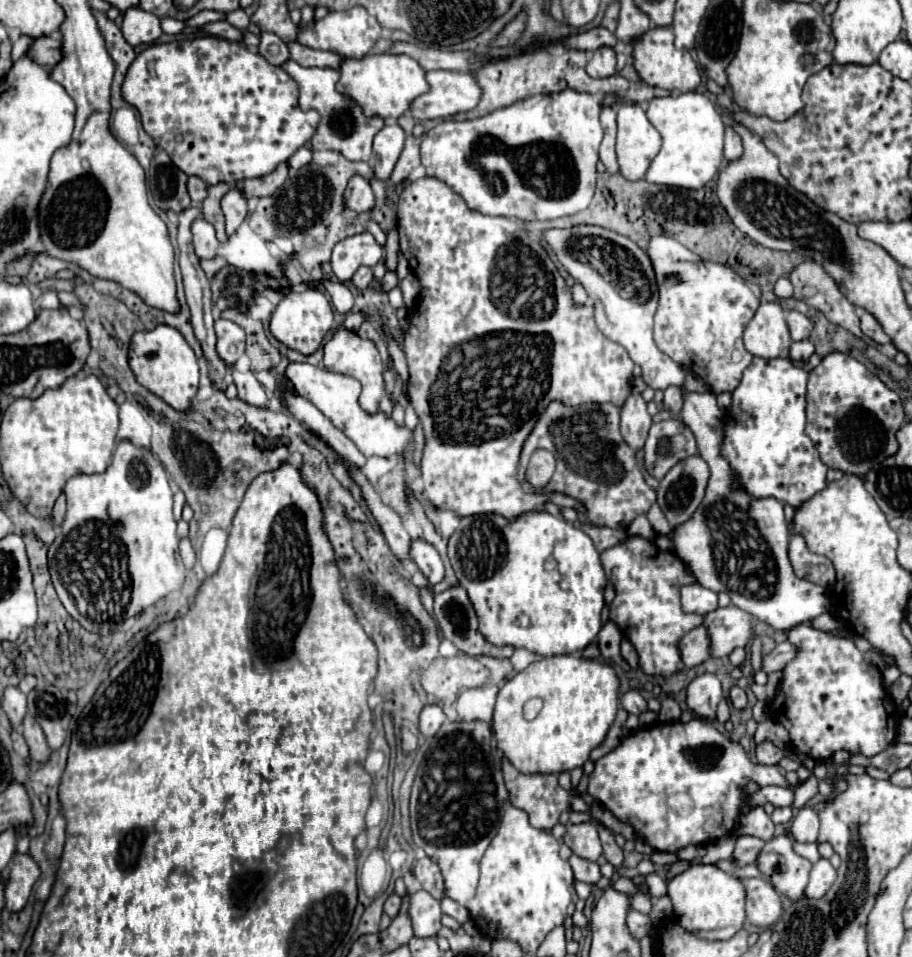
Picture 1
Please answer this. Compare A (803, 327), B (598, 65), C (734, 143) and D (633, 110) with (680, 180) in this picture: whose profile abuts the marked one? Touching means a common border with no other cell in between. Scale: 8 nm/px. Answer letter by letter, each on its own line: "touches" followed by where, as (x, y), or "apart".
A: apart
B: apart
C: touches (723, 144)
D: touches (660, 136)

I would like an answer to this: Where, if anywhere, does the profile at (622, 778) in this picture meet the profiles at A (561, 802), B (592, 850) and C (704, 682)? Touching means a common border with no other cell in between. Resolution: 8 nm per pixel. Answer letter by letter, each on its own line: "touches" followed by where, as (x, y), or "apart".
A: apart
B: apart
C: touches (705, 719)

